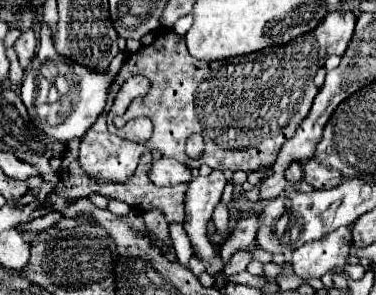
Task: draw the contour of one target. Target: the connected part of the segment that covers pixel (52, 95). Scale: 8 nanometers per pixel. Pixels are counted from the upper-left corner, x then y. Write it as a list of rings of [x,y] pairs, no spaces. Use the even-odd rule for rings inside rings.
[[[41,25],[39,37],[41,37],[39,51],[31,61],[31,67],[25,71],[25,79],[21,85],[21,99],[33,123],[49,137],[65,143],[71,139],[81,139],[87,133],[87,129],[97,121],[97,117],[103,113],[113,79],[109,71],[93,71],[59,55],[51,43],[49,29],[45,25]],[[55,81],[69,81],[69,91],[59,91],[55,87]]]

